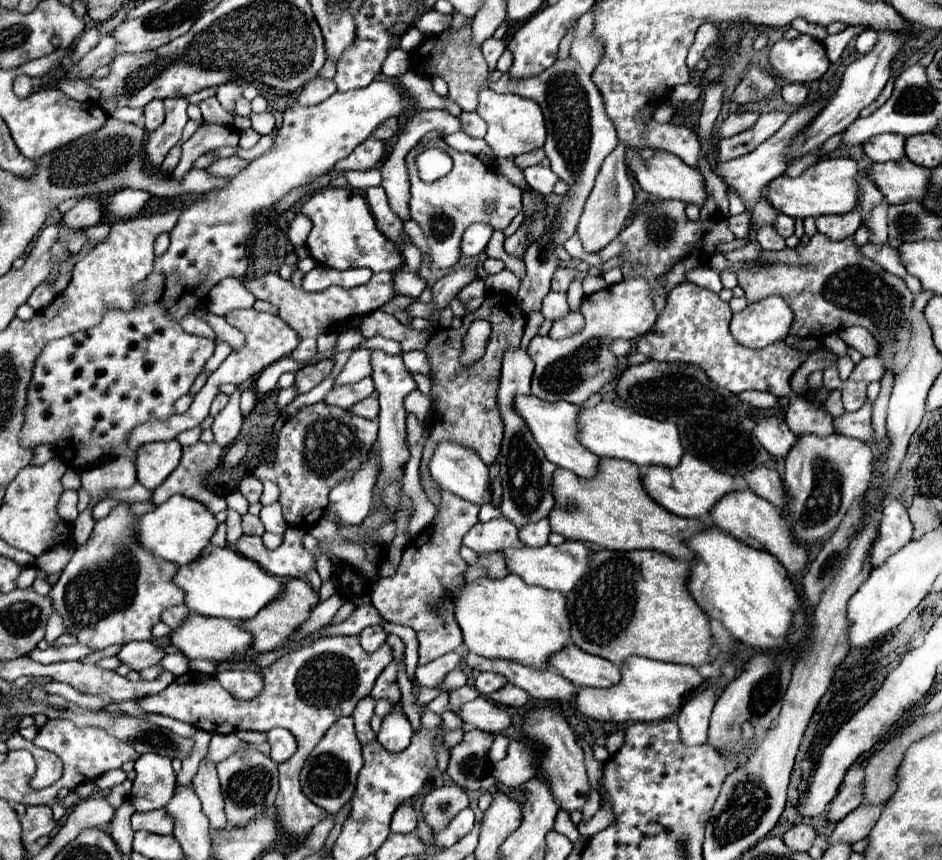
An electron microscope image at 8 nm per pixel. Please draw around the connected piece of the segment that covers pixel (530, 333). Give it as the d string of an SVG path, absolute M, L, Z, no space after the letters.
M535 313L533 317L527 317L527 327L525 327L525 335L523 335L523 341L521 341L521 347L527 349L529 347L529 341L539 333L539 325L541 325L543 315L541 313Z

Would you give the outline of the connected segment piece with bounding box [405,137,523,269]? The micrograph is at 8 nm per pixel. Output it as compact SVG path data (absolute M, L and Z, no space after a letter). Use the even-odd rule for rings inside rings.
M441 137L433 139L431 145L445 149L453 157L455 165L453 165L451 173L441 177L439 181L423 183L419 179L417 167L415 167L417 147L407 153L405 165L409 171L409 179L411 179L411 219L415 219L421 225L421 229L425 231L425 237L427 237L429 247L431 247L431 253L429 253L431 267L451 269L461 259L461 235L463 235L463 231L475 221L491 223L497 231L503 231L511 223L511 219L517 213L521 213L521 209L523 209L521 189L517 189L515 185L505 181L505 177L495 173L491 167L483 165L475 155L451 149L449 145L445 145L445 141ZM485 203L493 203L495 209L491 213L485 213Z

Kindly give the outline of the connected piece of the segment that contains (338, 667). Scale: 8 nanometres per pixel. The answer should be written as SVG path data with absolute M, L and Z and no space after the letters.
M321 637L307 647L285 653L273 665L263 667L261 677L265 685L263 691L253 699L235 699L229 691L221 687L221 683L213 675L187 671L185 675L177 677L165 691L141 697L139 705L147 713L167 715L209 733L235 733L241 729L269 731L273 727L289 729L297 739L297 751L291 759L279 765L281 787L277 793L275 807L283 831L293 835L295 841L301 841L303 835L307 835L309 829L313 829L313 825L327 817L327 813L317 809L317 805L313 805L299 787L299 773L305 765L305 759L309 757L311 749L321 741L325 731L339 717L351 715L355 711L355 705L371 693L375 679L391 661L393 655L387 643L383 643L377 651L367 653L361 647L359 637Z

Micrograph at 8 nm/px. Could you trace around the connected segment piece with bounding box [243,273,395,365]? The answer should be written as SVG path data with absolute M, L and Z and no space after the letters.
M265 273L263 277L257 277L253 281L245 281L245 287L263 301L273 303L279 309L279 317L289 323L297 335L299 335L299 345L293 349L293 353L289 353L291 359L295 359L297 363L311 363L317 355L317 335L325 329L331 329L331 325L343 323L345 319L352 317L363 317L373 311L377 311L381 305L385 305L389 299L395 297L393 293L393 275L391 273L377 273L373 275L367 283L351 287L351 289L343 289L343 287L327 287L325 291L319 293L307 293L303 289L297 289L291 281L285 281L279 277L279 273Z

